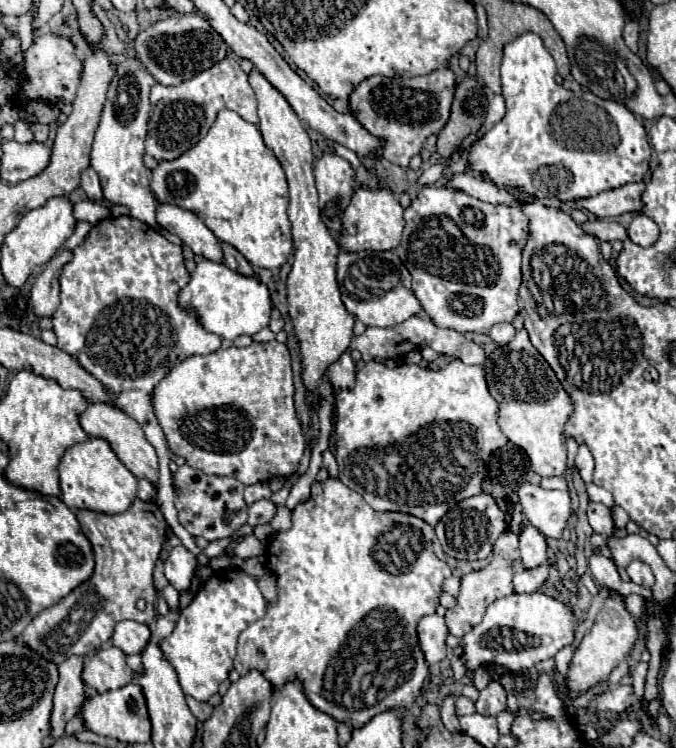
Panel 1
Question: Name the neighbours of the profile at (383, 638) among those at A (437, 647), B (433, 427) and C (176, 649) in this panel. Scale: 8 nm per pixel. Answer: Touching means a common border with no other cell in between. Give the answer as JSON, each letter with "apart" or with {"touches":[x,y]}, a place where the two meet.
{"A":{"touches":[418,638]},"B":{"touches":[383,511]},"C":{"touches":[242,632]}}

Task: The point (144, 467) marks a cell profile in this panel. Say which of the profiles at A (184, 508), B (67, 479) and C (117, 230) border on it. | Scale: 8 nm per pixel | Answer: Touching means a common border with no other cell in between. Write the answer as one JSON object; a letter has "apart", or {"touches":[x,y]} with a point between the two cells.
{"A":"apart","B":{"touches":[116,455]},"C":{"touches":[144,435]}}

